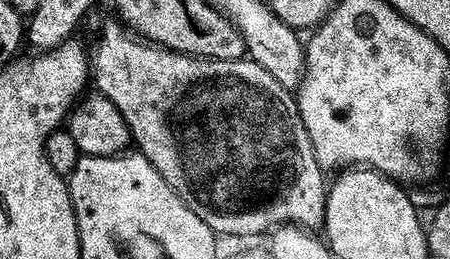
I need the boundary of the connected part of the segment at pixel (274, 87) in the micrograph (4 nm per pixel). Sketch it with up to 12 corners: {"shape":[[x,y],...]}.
{"shape":[[106,22],[92,86],[212,228],[317,231],[295,95]]}

